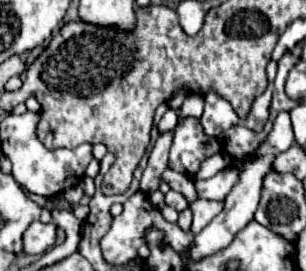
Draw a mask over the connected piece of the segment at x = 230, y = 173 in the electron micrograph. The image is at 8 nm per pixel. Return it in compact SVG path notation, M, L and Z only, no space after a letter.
M228 167L220 171L216 177L206 179L206 181L194 181L194 187L200 195L200 199L214 199L214 201L224 201L232 187L238 182L238 169Z

